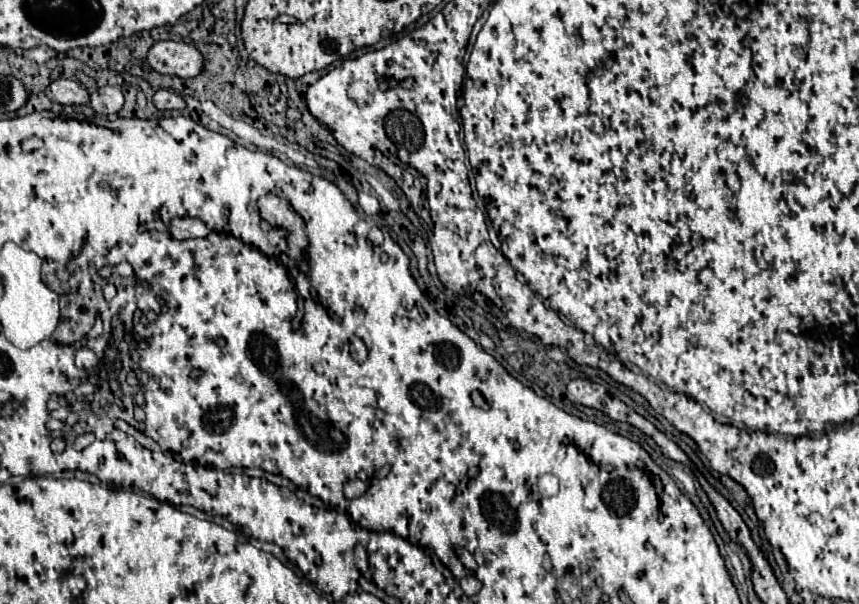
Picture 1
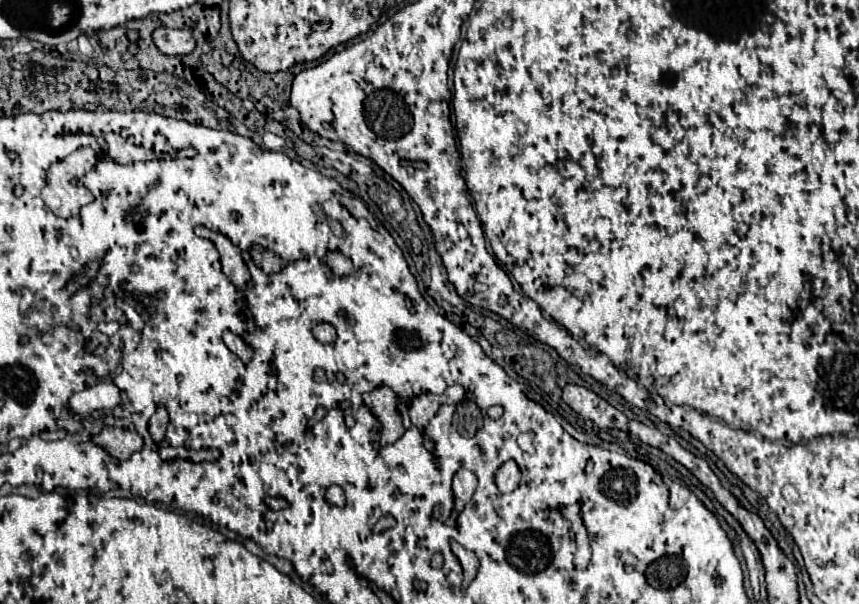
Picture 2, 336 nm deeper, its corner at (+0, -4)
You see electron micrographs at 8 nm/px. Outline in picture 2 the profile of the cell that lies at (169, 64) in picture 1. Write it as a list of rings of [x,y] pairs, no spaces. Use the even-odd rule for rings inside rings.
[[[160,26],[154,30],[152,38],[154,38],[154,44],[158,46],[158,50],[168,56],[190,54],[196,46],[196,40],[192,38],[192,34],[188,30],[180,30],[180,28]]]

